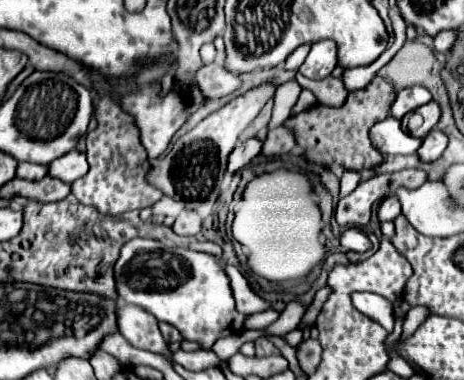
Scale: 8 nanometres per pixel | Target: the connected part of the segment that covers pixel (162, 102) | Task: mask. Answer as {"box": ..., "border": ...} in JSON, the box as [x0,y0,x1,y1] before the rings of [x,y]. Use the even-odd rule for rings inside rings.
{"box":[120,85,188,159],"border":[[[160,85],[142,87],[140,91],[128,95],[126,99],[122,99],[120,105],[124,107],[124,111],[130,111],[134,115],[134,119],[138,123],[138,129],[140,129],[140,135],[142,135],[142,145],[148,151],[150,159],[158,157],[168,147],[172,135],[182,127],[182,123],[188,117],[188,113],[184,111],[186,109],[184,97],[176,97],[172,93],[168,93],[166,97],[160,97]]]}

